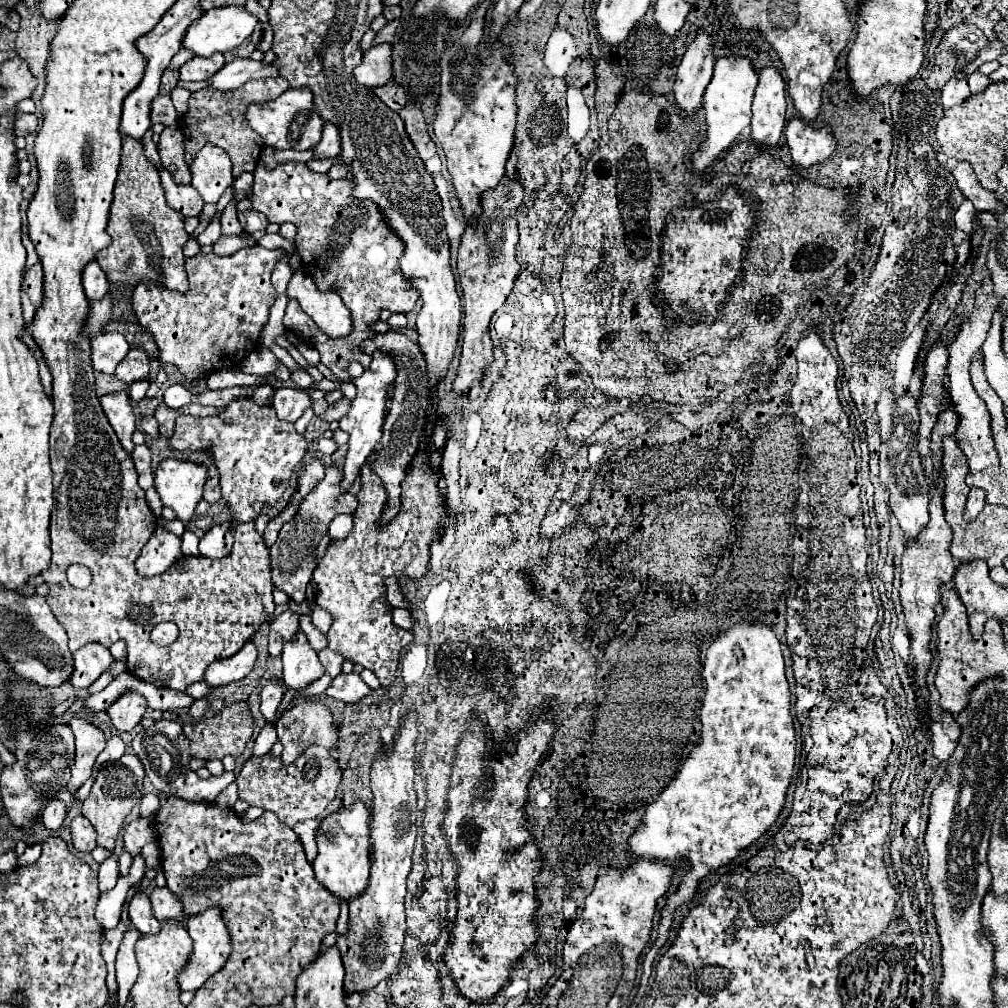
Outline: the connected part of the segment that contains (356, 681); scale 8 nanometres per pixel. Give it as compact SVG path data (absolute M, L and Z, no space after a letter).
M340 673L334 681L332 687L328 687L326 695L344 703L358 703L364 697L368 697L372 689L360 679L356 673Z

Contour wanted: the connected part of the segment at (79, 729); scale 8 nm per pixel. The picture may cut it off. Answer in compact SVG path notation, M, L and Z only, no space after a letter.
M74 717L70 721L70 727L76 737L76 763L72 767L72 779L68 783L68 789L74 793L90 777L96 757L106 747L106 737L96 725L80 717Z

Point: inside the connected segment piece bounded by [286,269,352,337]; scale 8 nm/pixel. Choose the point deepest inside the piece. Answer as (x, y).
(325, 307)

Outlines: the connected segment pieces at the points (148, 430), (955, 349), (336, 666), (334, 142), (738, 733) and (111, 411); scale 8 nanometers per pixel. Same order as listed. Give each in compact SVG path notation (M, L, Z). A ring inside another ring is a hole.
M144 417L142 419L142 423L140 423L140 427L142 427L142 431L148 435L148 437L152 437L152 439L158 439L158 423L156 423L156 419L154 417Z
M986 277L982 281L982 285L976 289L974 311L970 313L968 321L960 325L954 343L948 347L948 351L950 351L950 363L948 363L950 385L948 385L948 391L950 391L950 397L952 397L952 405L954 405L954 409L958 413L958 419L960 419L958 421L958 445L962 447L964 455L968 457L970 471L982 471L982 469L986 469L990 465L1000 463L998 451L994 447L992 431L990 431L990 413L988 413L984 401L974 391L974 385L970 381L970 363L972 363L972 357L982 347L982 341L986 339L986 333L990 329L990 319L992 319L992 315L994 315L994 311L998 309L1000 303L1002 303L1002 297L998 299L992 293L992 279Z
M324 649L324 651L320 651L320 661L322 661L322 665L326 667L326 673L332 675L332 677L336 677L336 675L342 671L344 657L342 657L340 653L334 653L334 651L330 651L330 649Z
M330 121L324 123L322 141L314 147L314 155L318 159L330 159L340 155L340 141L338 141L338 127L330 125Z
M740 621L728 631L720 633L708 647L702 675L706 681L706 699L700 709L702 743L684 761L676 779L660 793L660 797L654 803L648 805L642 825L630 837L630 851L634 857L656 857L668 863L676 863L678 859L690 861L690 871L684 873L680 889L668 899L662 911L658 939L644 956L643 973L632 1001L640 1001L648 991L654 959L668 941L668 931L672 927L676 909L694 901L700 881L708 873L724 865L730 865L744 849L748 849L758 837L762 837L776 823L786 803L786 791L792 779L794 757L796 757L796 737L794 737L794 723L790 715L790 689L786 681L780 643L772 633L772 629L764 627L762 623Z
M118 391L118 393L108 393L100 397L100 405L112 425L112 429L116 431L122 447L132 453L134 443L132 443L132 433L136 431L136 417L128 399L126 391Z

